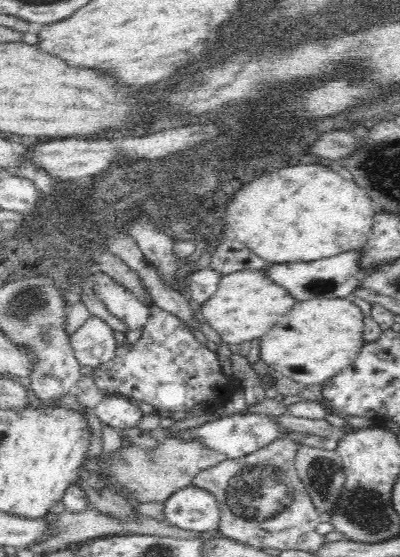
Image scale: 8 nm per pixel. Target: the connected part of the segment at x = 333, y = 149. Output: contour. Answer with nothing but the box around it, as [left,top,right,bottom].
[309,130,355,160]

